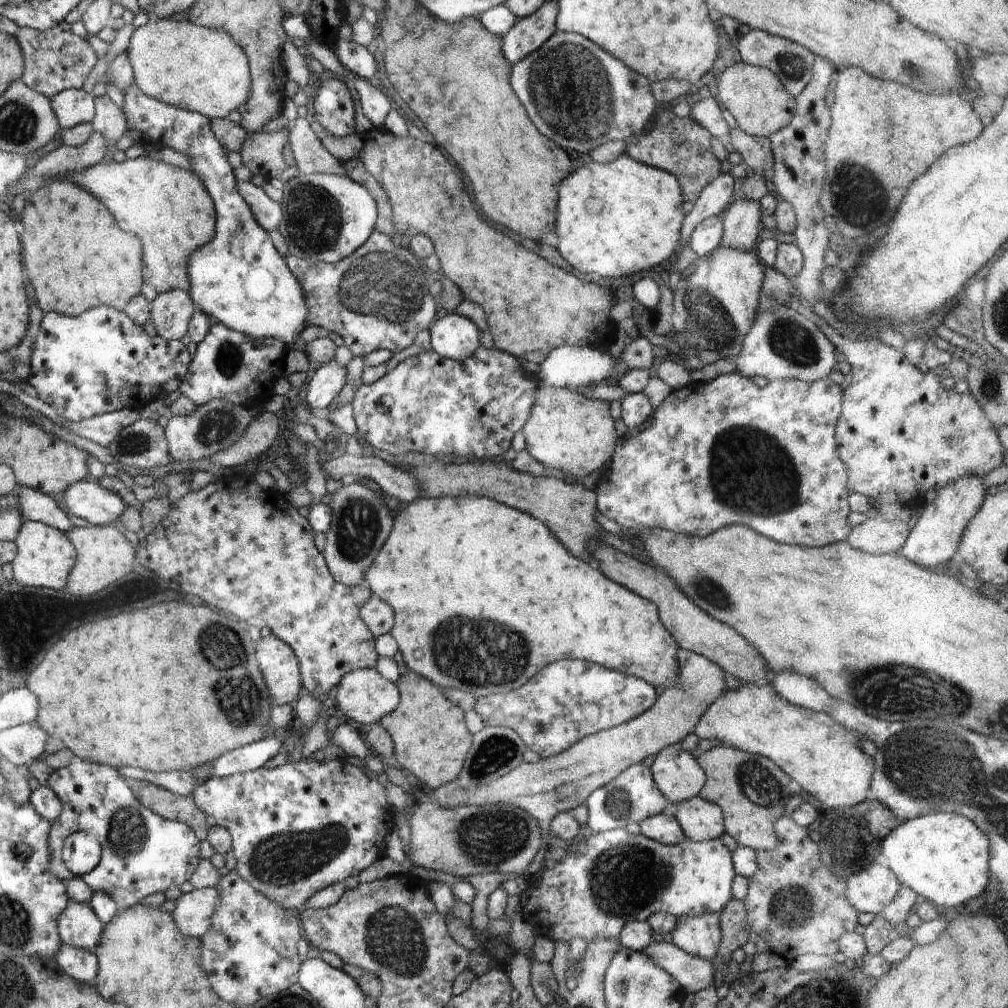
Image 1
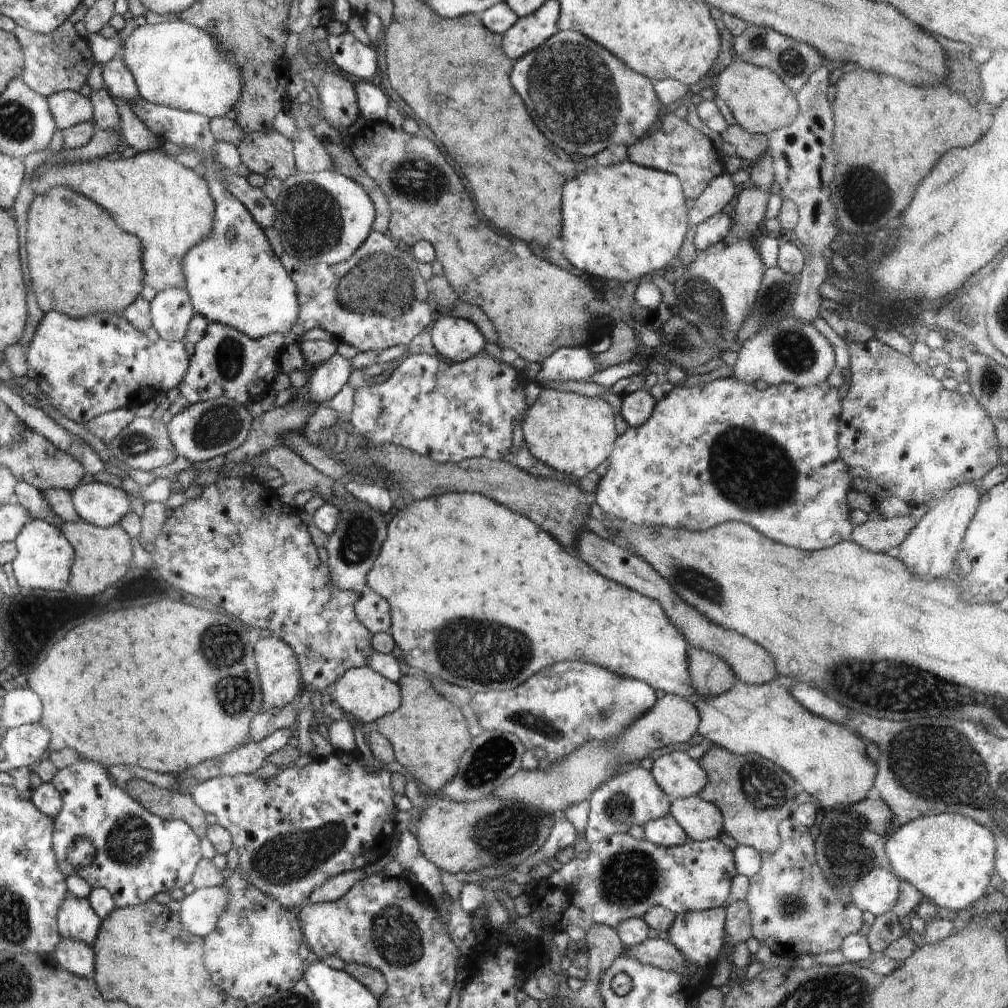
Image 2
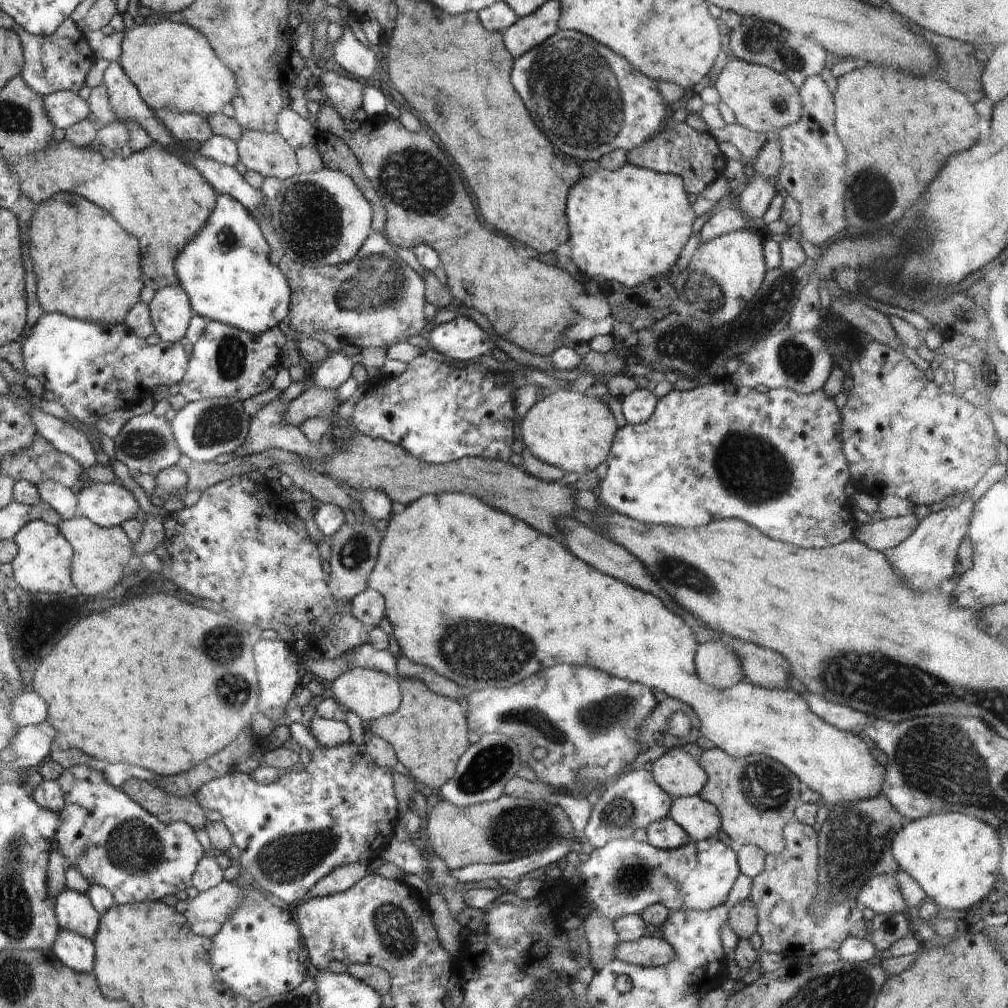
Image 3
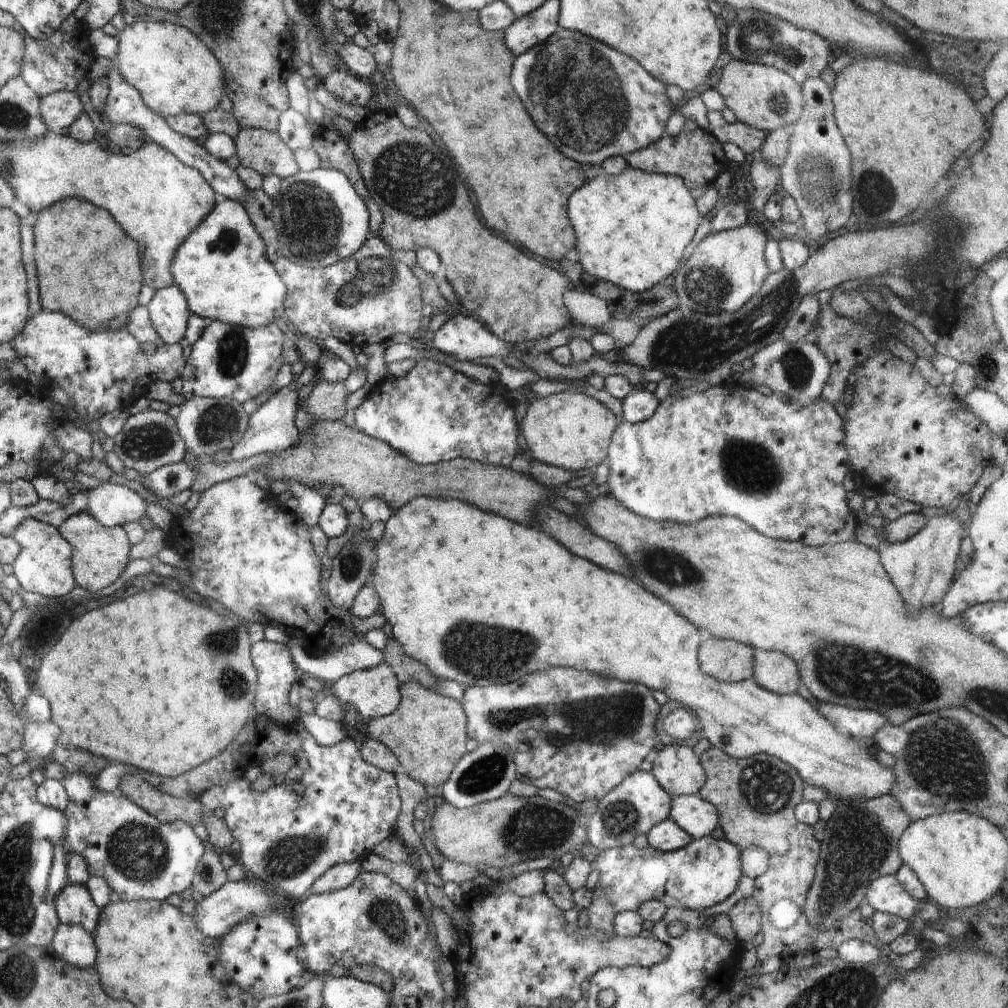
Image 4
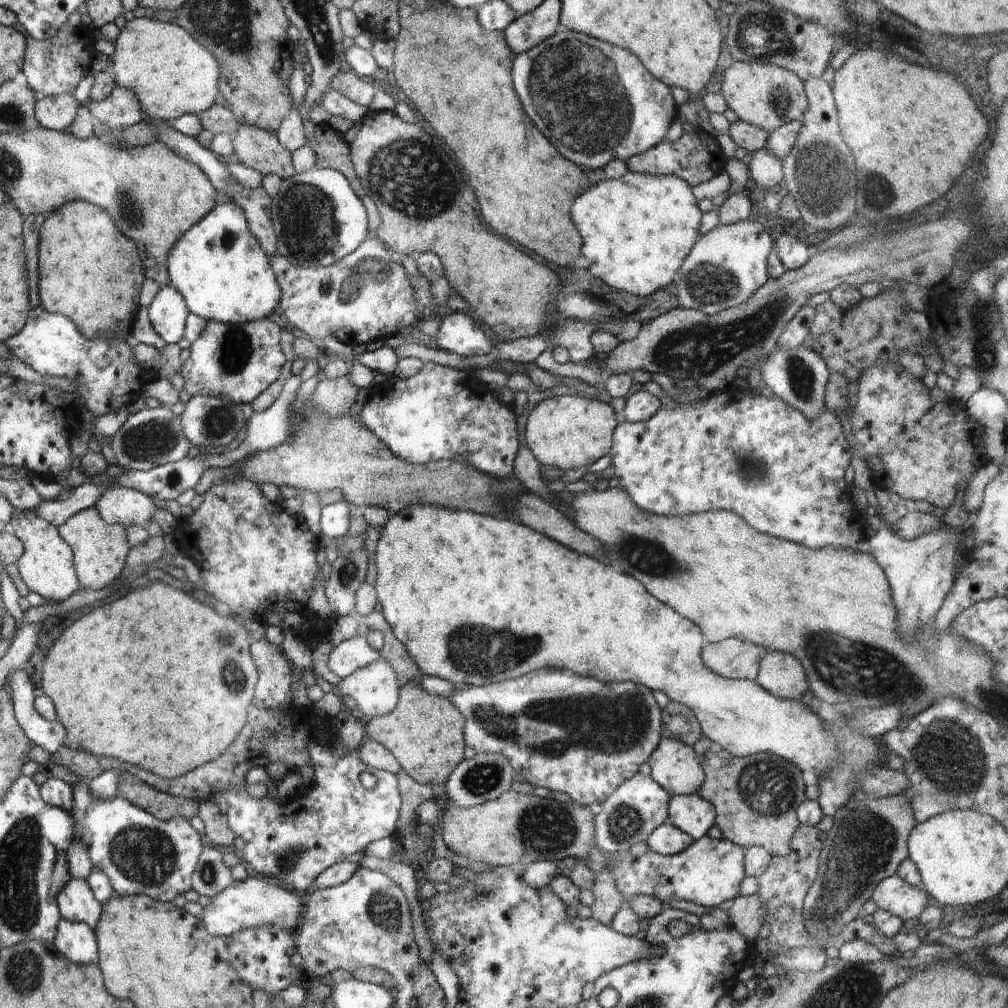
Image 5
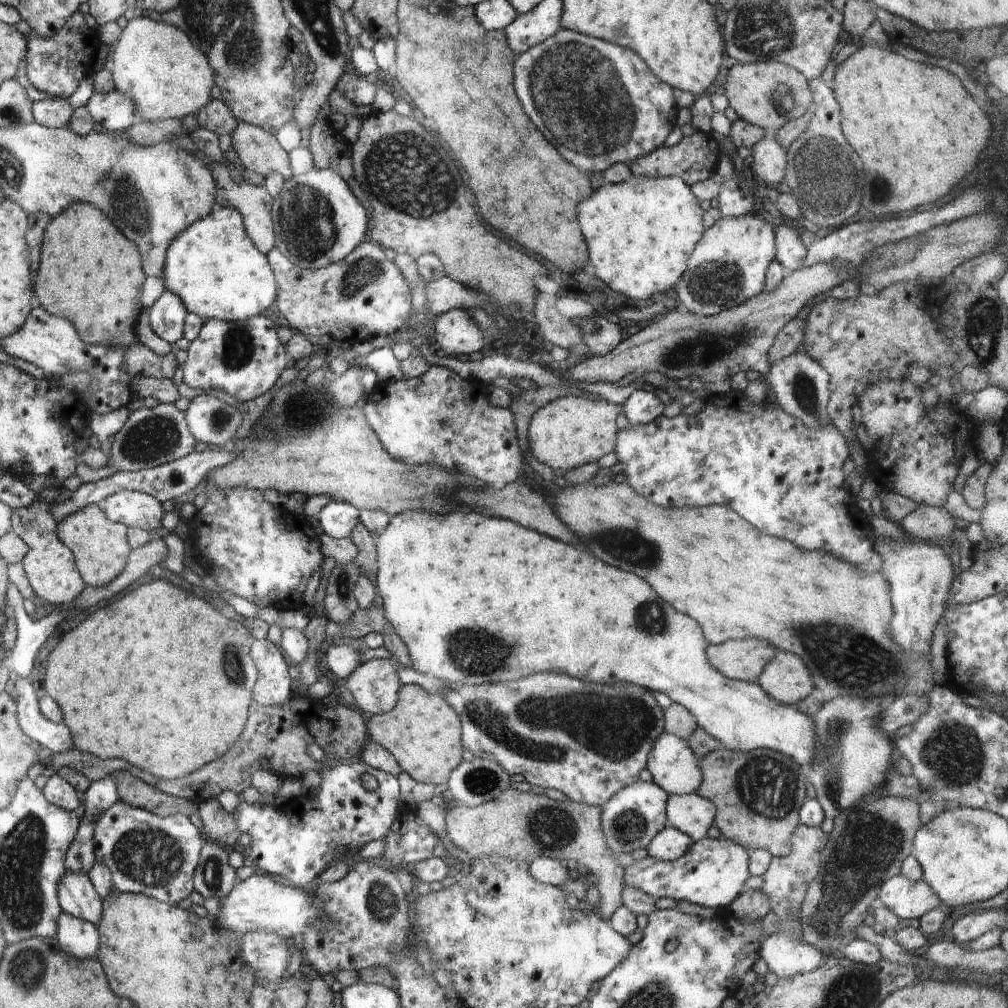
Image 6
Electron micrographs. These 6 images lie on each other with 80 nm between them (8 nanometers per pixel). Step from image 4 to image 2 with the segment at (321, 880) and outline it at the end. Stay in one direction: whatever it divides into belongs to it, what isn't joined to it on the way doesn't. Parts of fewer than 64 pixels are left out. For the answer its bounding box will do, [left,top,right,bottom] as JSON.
[308,869,365,903]

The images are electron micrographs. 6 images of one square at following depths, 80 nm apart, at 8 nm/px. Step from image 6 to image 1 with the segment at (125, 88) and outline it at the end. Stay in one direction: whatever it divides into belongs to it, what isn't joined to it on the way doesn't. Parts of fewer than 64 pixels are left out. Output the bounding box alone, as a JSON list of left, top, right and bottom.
[125,17,252,119]

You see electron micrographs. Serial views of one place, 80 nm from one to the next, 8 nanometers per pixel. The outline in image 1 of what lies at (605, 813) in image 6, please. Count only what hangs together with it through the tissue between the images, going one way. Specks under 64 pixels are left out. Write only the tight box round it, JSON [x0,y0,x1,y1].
[583,763,668,835]

